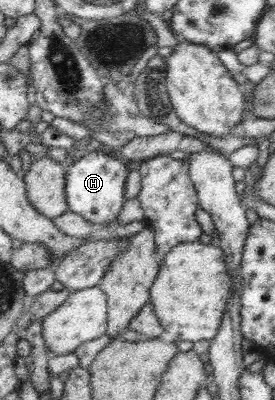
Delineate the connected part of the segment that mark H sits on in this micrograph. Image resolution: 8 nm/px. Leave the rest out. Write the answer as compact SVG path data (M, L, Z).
M96 151L84 154L67 168L66 201L70 212L80 214L94 224L110 224L117 220L127 201L126 179L131 165L112 152Z

